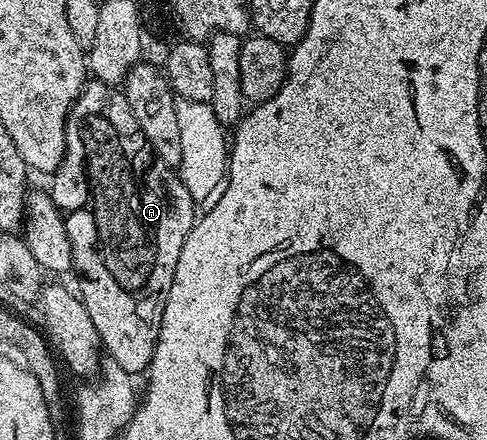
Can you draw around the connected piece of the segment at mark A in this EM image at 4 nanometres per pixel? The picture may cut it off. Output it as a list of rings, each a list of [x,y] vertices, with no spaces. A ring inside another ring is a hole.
[[[92,79],[84,84],[67,115],[64,140],[63,161],[59,163],[58,170],[50,177],[49,191],[53,202],[63,214],[65,230],[69,234],[73,268],[76,273],[79,271],[77,292],[83,301],[85,310],[89,310],[89,318],[93,318],[93,326],[99,335],[99,342],[106,359],[117,362],[117,366],[121,366],[121,370],[125,370],[132,378],[135,378],[138,377],[138,372],[139,375],[146,373],[147,367],[151,365],[153,350],[157,346],[157,338],[159,337],[163,307],[167,301],[169,290],[173,286],[173,274],[177,270],[177,258],[181,258],[181,246],[185,246],[185,238],[197,219],[197,211],[195,212],[197,202],[189,194],[189,190],[185,190],[176,169],[169,168],[152,152],[151,147],[147,144],[145,134],[141,134],[141,126],[137,122],[137,118],[133,118],[133,110],[129,110],[129,102],[125,98],[125,94],[116,85],[103,84],[97,79]]]

